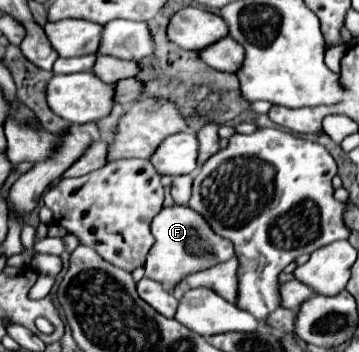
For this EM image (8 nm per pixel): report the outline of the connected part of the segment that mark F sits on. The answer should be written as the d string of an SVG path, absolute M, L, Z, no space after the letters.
M168 206L162 208L154 220L152 220L152 234L156 238L156 244L148 252L146 260L146 276L170 286L170 290L176 288L176 284L184 282L186 276L212 268L220 262L226 262L234 256L234 246L228 238L218 236L210 224L190 206Z

